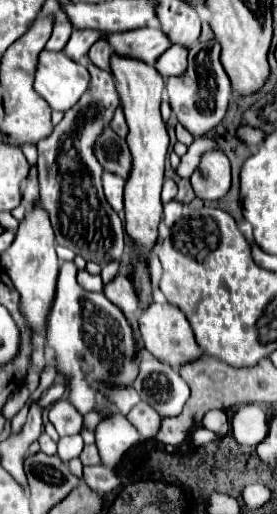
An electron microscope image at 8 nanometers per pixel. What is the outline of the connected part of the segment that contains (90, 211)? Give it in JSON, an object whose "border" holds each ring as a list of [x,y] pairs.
{"border":[[[87,60],[87,70],[91,74],[87,92],[71,110],[65,112],[63,120],[53,128],[53,132],[37,142],[39,188],[41,206],[47,210],[55,230],[55,244],[71,248],[87,262],[93,260],[103,266],[109,260],[121,260],[125,250],[123,222],[103,196],[103,168],[95,158],[95,142],[99,134],[109,128],[119,106],[119,96],[115,94],[115,84],[109,72],[99,70],[99,66],[95,66],[91,60]]]}

